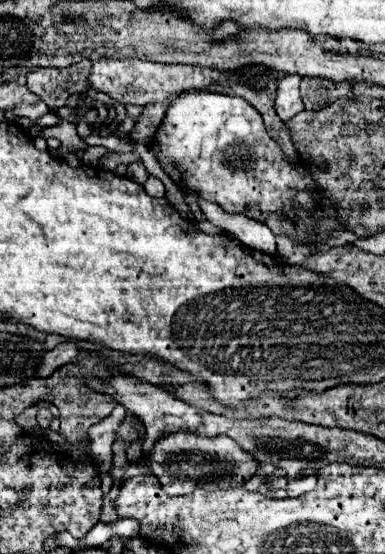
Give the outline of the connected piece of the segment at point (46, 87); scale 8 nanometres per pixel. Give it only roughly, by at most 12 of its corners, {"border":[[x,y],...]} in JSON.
{"border":[[91,60],[27,74],[33,94],[57,110],[87,90]]}

